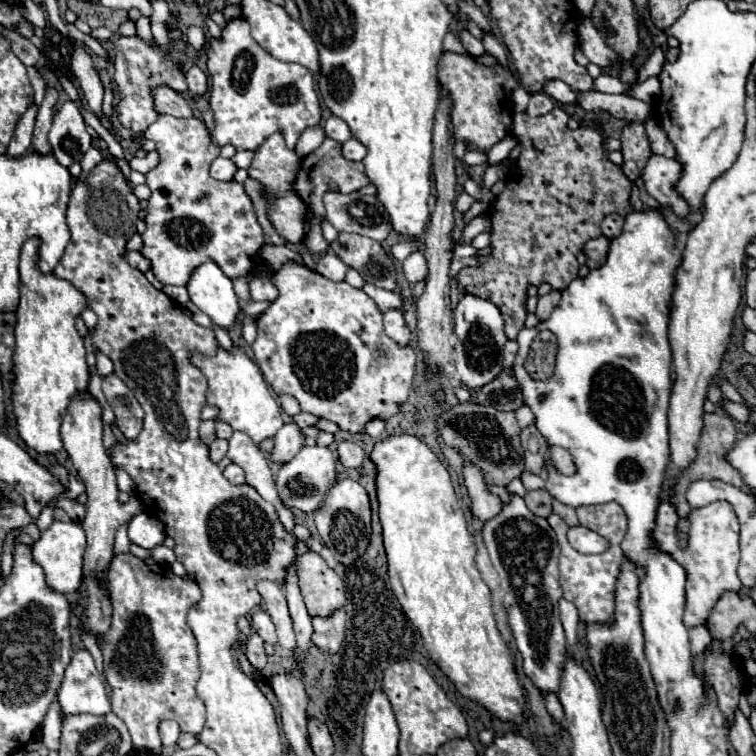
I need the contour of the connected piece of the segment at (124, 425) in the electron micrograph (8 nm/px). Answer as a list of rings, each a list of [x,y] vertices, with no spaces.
[[[109,374],[103,378],[103,394],[115,412],[115,424],[119,430],[127,440],[137,440],[143,428],[145,412],[133,392],[123,384],[121,378],[117,378],[117,374]]]

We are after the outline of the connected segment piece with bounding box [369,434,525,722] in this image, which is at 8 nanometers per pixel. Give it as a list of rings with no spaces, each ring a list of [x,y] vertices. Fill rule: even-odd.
[[[393,434],[375,442],[369,458],[377,470],[375,486],[379,502],[379,520],[383,526],[383,542],[387,552],[389,584],[403,612],[419,630],[431,660],[449,676],[449,680],[463,696],[479,702],[503,720],[521,722],[525,690],[517,678],[509,646],[503,642],[495,626],[491,610],[491,592],[475,566],[473,558],[477,546],[473,542],[471,532],[467,530],[463,510],[459,506],[459,500],[455,498],[447,468],[425,442],[411,434]]]

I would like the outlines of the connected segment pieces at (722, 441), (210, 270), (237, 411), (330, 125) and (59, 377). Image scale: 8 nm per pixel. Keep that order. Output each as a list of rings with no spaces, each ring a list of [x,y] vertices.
[[[715,412],[715,414],[705,414],[705,416],[703,416],[703,422],[705,422],[705,428],[703,428],[701,440],[699,440],[699,456],[697,456],[697,460],[689,466],[689,470],[685,470],[685,474],[681,474],[681,478],[679,478],[677,486],[675,486],[675,500],[673,500],[673,504],[677,506],[677,510],[693,510],[693,508],[689,506],[687,498],[685,498],[685,492],[687,492],[689,484],[695,482],[697,478],[721,478],[723,482],[729,482],[729,484],[733,484],[733,486],[737,486],[737,488],[741,488],[741,490],[749,488],[751,492],[755,492],[751,486],[745,484],[743,476],[727,462],[727,452],[729,452],[729,448],[733,448],[733,446],[737,444],[737,440],[741,438],[741,434],[737,432],[733,420],[731,420],[729,416],[723,416],[723,412]]]
[[[215,262],[199,264],[187,282],[187,292],[191,302],[203,310],[213,324],[221,328],[231,328],[239,312],[239,300],[233,292],[231,280]]]
[[[233,344],[229,350],[219,346],[213,356],[193,352],[191,364],[197,366],[207,380],[207,404],[219,410],[217,420],[227,422],[233,430],[249,434],[255,444],[263,442],[265,438],[273,438],[283,426],[279,404],[269,390],[269,384],[263,380],[257,364],[237,344]]]
[[[327,118],[327,122],[325,122],[325,126],[323,126],[323,130],[325,130],[325,136],[327,138],[331,138],[331,140],[337,140],[337,142],[347,142],[349,138],[353,138],[351,136],[351,130],[349,130],[349,126],[343,122],[343,120],[339,120],[339,118]]]
[[[37,240],[25,242],[19,262],[19,308],[15,324],[15,354],[11,366],[11,406],[17,420],[21,440],[41,456],[63,450],[59,436],[61,418],[75,398],[87,390],[89,368],[85,362],[85,346],[75,330],[75,316],[85,308],[85,296],[65,280],[37,270]]]

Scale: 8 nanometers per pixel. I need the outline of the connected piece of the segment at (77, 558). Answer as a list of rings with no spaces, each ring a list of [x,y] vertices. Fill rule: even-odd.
[[[53,522],[47,530],[41,532],[39,540],[35,540],[31,546],[33,560],[45,570],[45,582],[49,590],[61,594],[71,594],[79,590],[83,578],[83,552],[85,532],[79,522]]]

